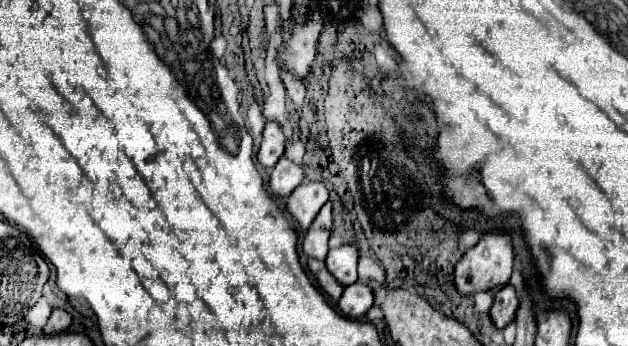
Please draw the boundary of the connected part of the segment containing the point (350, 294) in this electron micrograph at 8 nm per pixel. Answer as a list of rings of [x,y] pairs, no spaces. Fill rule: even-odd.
[[[352,283],[352,285],[344,287],[344,293],[342,293],[340,301],[338,301],[338,307],[340,307],[340,311],[346,317],[358,319],[358,317],[362,317],[362,315],[368,313],[368,309],[372,307],[372,303],[374,303],[374,295],[372,295],[370,285]]]

